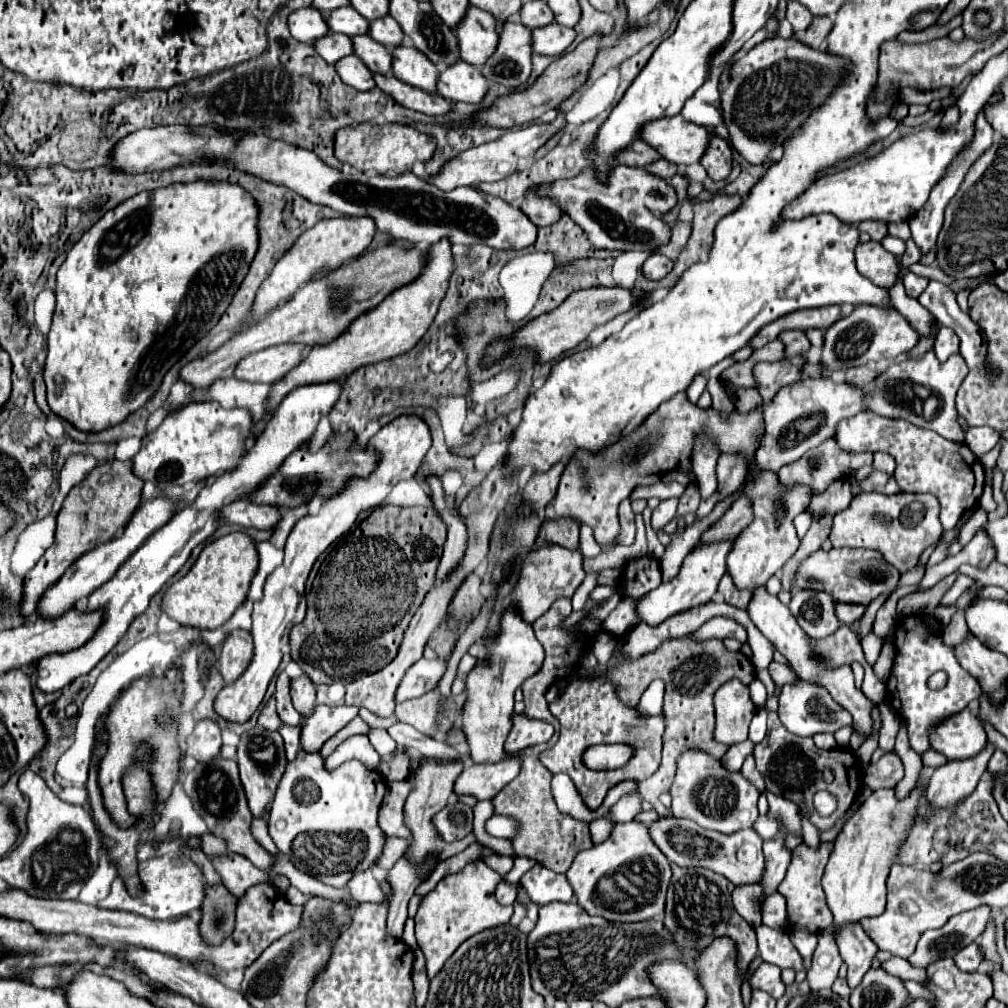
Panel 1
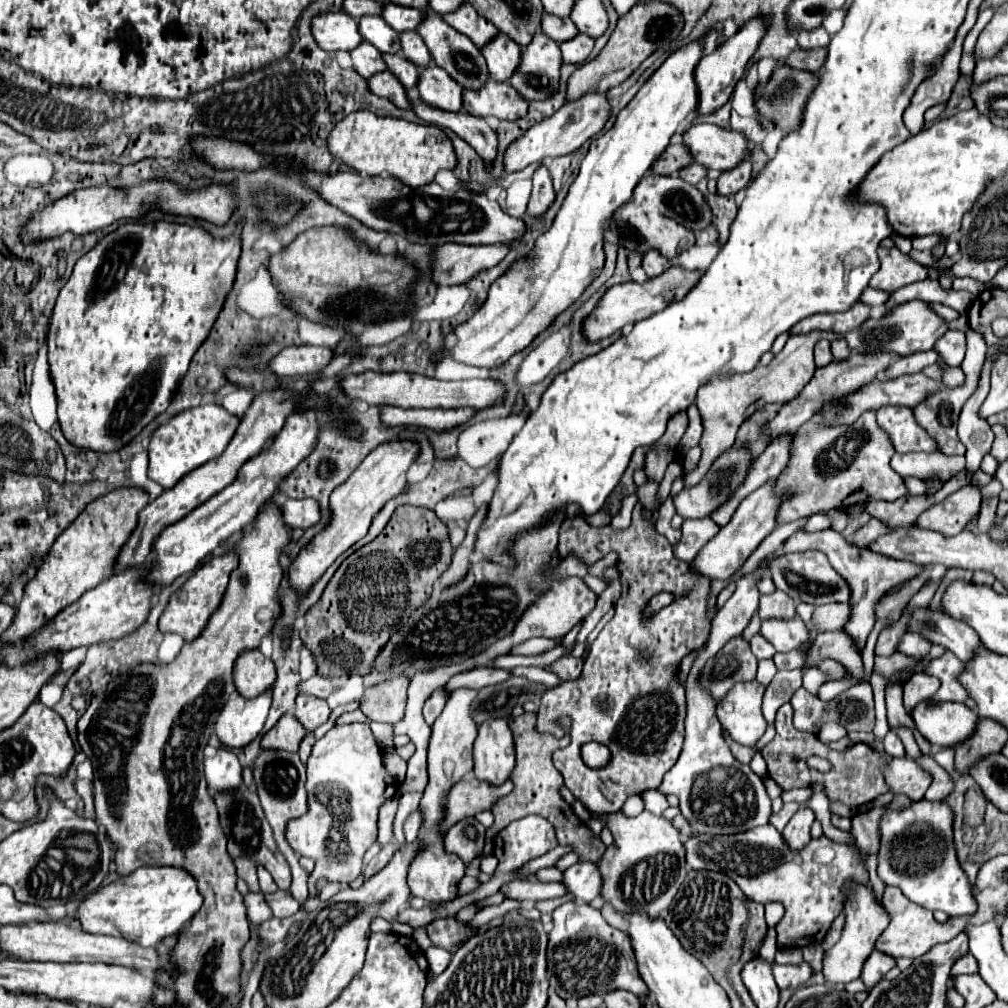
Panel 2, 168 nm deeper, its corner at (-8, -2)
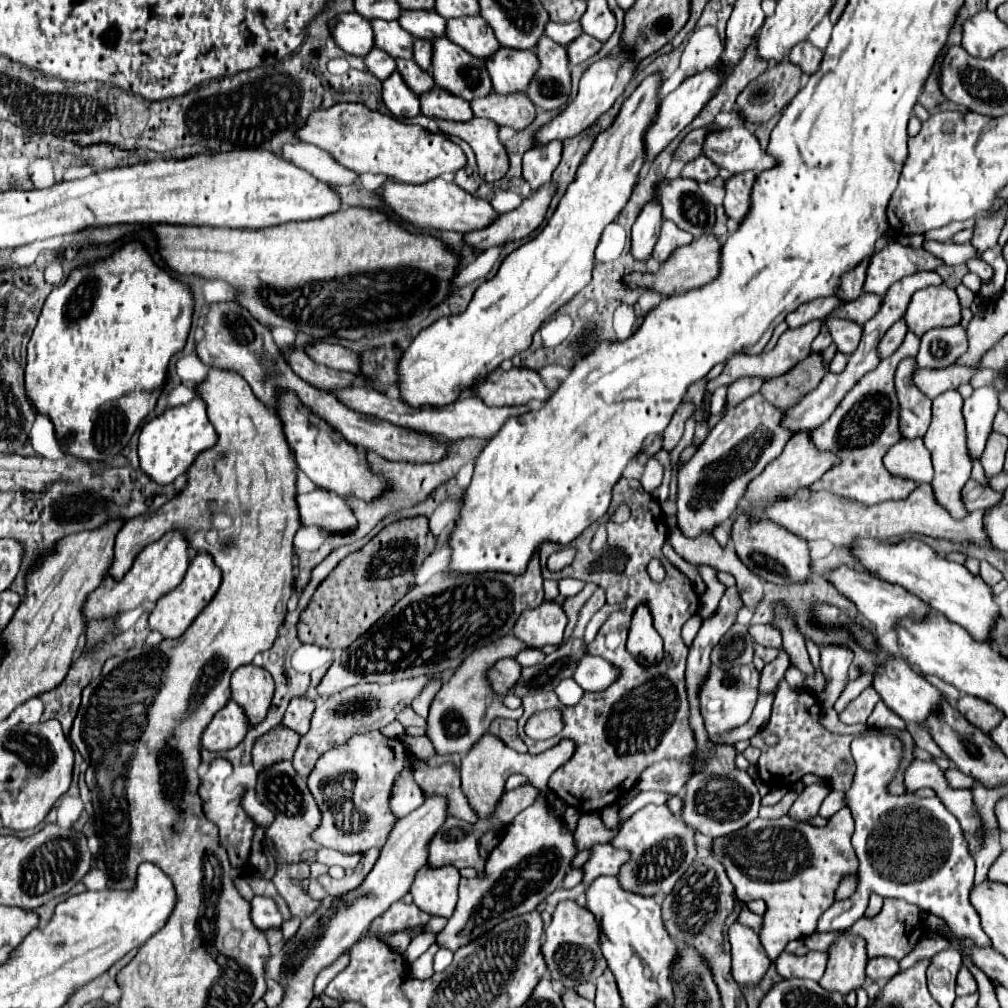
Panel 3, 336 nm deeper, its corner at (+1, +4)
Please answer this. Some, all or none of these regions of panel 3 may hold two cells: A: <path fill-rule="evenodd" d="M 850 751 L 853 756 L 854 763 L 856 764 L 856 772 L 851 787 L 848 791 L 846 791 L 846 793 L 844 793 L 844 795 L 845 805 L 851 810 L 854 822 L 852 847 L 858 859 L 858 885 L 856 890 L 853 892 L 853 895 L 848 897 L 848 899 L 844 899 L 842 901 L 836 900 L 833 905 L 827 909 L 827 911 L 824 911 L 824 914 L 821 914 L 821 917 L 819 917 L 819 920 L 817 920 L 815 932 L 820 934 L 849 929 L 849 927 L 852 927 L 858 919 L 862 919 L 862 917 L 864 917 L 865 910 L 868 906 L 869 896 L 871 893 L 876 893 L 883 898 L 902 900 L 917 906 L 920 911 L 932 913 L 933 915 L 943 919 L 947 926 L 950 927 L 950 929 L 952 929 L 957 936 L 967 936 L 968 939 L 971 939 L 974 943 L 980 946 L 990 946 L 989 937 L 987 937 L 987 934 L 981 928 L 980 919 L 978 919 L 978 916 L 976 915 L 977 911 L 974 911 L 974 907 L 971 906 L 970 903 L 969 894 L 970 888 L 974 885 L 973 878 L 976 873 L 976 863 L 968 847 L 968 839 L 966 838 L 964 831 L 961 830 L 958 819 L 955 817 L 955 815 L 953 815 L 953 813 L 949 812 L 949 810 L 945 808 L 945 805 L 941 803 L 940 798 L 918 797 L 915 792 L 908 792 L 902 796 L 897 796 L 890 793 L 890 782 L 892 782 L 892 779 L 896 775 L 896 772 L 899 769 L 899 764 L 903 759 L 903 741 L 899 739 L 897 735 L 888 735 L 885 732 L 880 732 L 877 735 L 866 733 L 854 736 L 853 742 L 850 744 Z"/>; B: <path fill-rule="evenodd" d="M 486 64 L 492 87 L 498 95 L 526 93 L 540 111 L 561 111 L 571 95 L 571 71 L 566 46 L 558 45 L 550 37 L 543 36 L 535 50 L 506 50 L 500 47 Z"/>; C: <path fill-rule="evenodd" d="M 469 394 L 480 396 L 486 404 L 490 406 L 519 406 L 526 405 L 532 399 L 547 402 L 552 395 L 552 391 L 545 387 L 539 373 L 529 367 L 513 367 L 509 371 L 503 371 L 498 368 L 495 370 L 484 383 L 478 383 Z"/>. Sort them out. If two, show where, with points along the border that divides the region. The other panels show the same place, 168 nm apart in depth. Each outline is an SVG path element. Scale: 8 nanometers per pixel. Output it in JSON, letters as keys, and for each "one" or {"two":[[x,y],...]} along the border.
{"A":"one","B":{"two":[[534,50],[539,66],[528,84],[526,92]]},"C":"one"}

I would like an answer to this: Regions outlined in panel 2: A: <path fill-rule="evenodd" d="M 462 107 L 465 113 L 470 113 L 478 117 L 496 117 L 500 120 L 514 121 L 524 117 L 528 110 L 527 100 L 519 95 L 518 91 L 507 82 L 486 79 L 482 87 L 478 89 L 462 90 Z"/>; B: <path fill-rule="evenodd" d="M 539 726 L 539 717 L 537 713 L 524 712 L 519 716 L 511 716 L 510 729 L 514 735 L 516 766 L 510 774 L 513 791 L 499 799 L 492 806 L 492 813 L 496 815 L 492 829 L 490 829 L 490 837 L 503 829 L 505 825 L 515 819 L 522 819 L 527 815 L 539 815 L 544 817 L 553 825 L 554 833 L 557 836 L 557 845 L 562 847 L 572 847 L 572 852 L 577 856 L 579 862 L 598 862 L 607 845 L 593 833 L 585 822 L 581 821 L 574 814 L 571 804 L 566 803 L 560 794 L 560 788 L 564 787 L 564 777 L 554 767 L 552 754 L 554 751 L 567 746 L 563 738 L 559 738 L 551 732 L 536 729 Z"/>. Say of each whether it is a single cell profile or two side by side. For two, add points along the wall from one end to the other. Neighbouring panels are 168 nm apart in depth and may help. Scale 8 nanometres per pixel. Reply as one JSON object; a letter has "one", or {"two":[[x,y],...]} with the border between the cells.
{"A":"one","B":"one"}

